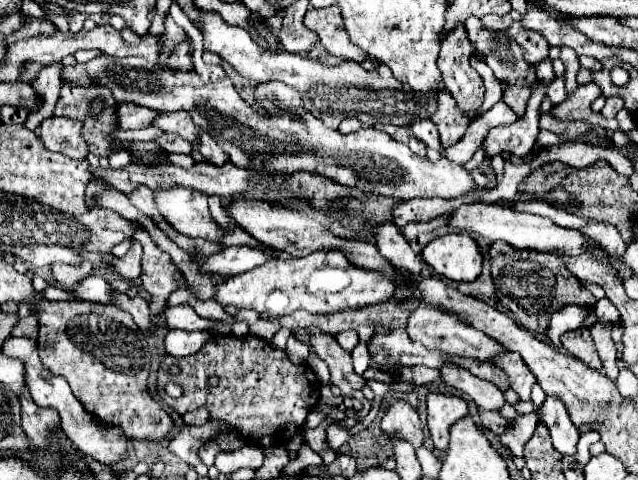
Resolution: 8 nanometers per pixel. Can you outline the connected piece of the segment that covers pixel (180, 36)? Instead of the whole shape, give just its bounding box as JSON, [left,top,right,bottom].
[162,17,188,49]

